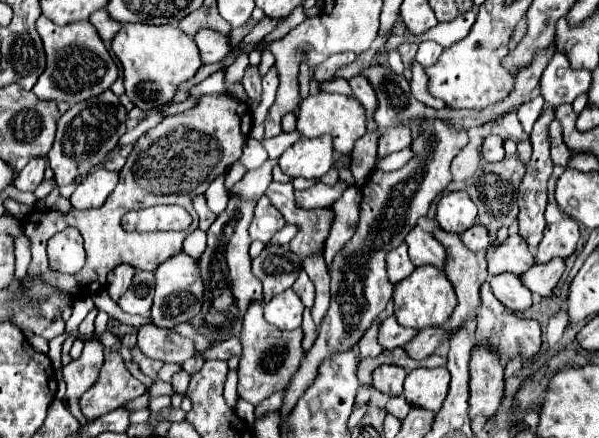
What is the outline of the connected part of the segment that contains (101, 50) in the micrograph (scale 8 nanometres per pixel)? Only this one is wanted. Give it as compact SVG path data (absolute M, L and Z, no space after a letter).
M47 17L37 19L37 31L43 39L47 65L43 75L33 87L33 93L43 101L65 101L69 105L87 101L95 95L101 95L105 89L109 89L119 75L119 69L115 61L111 59L109 51L105 49L101 37L97 35L95 27L89 21L69 23L69 25L55 25Z

